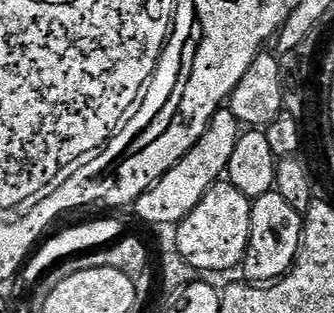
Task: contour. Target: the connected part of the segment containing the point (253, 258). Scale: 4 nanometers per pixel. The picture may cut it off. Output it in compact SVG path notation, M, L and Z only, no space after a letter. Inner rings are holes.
M278 192L267 193L252 201L250 215L250 243L242 262L242 270L249 282L271 283L290 272L300 250L304 218Z

